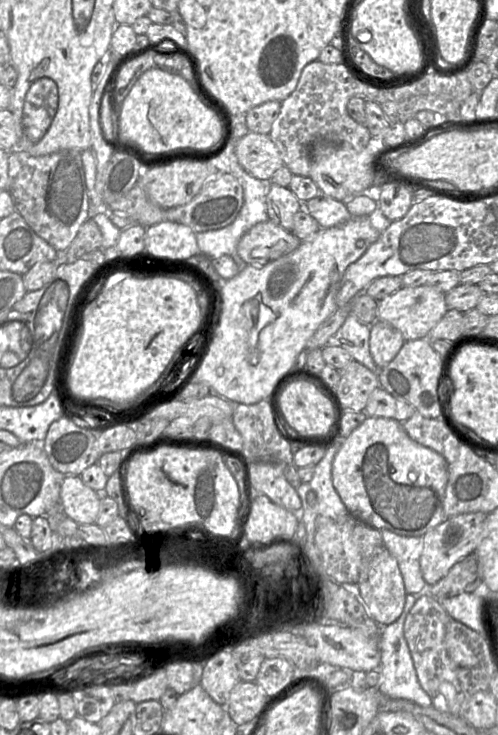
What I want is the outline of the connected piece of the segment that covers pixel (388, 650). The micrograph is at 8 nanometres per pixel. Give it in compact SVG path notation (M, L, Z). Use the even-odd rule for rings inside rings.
M426 583L426 586L419 593L406 594L406 601L402 614L395 622L387 625L386 627L381 627L381 633L379 636L381 662L378 668L380 673L377 685L378 690L386 697L409 700L422 707L432 706L432 701L418 681L413 659L404 636L404 623L415 602L422 596L431 595L429 593L430 586L432 585L428 585Z

